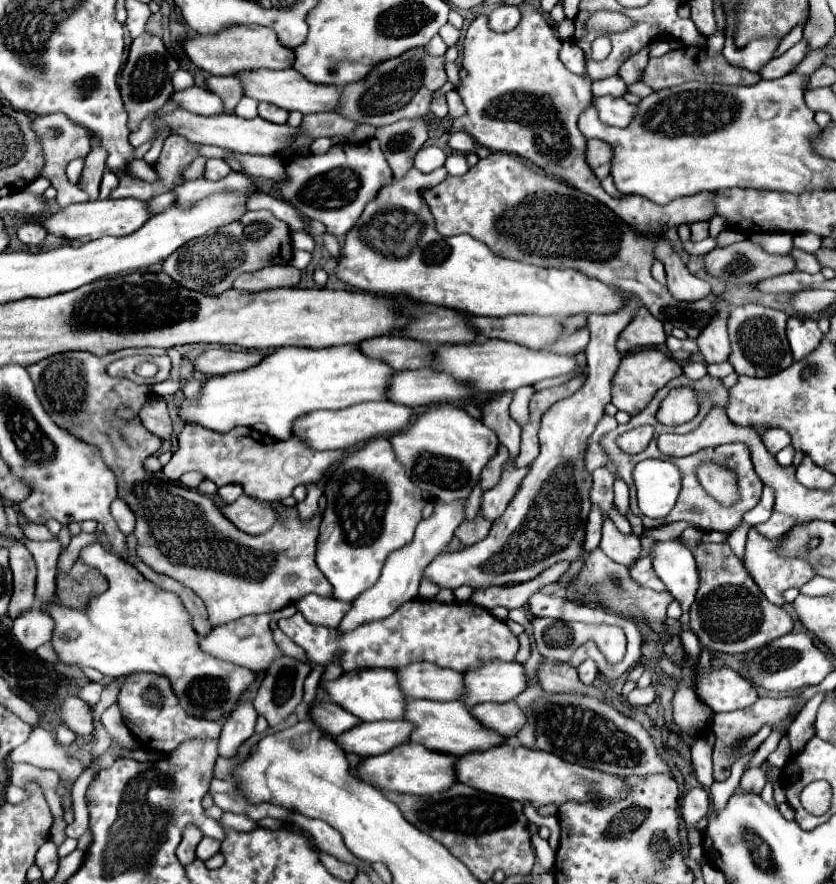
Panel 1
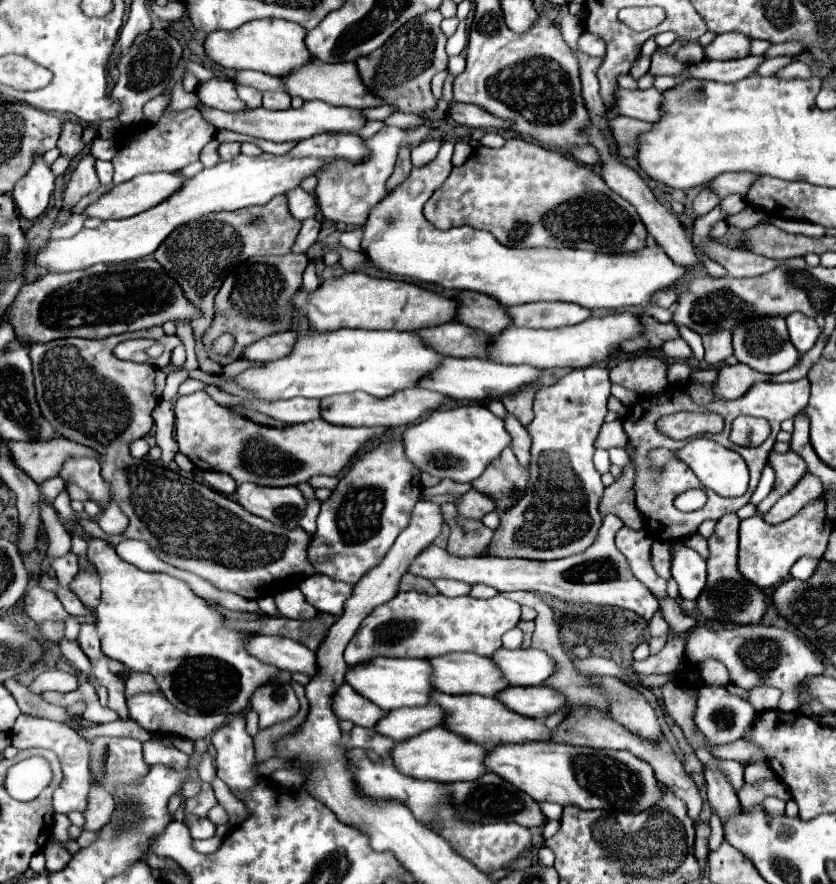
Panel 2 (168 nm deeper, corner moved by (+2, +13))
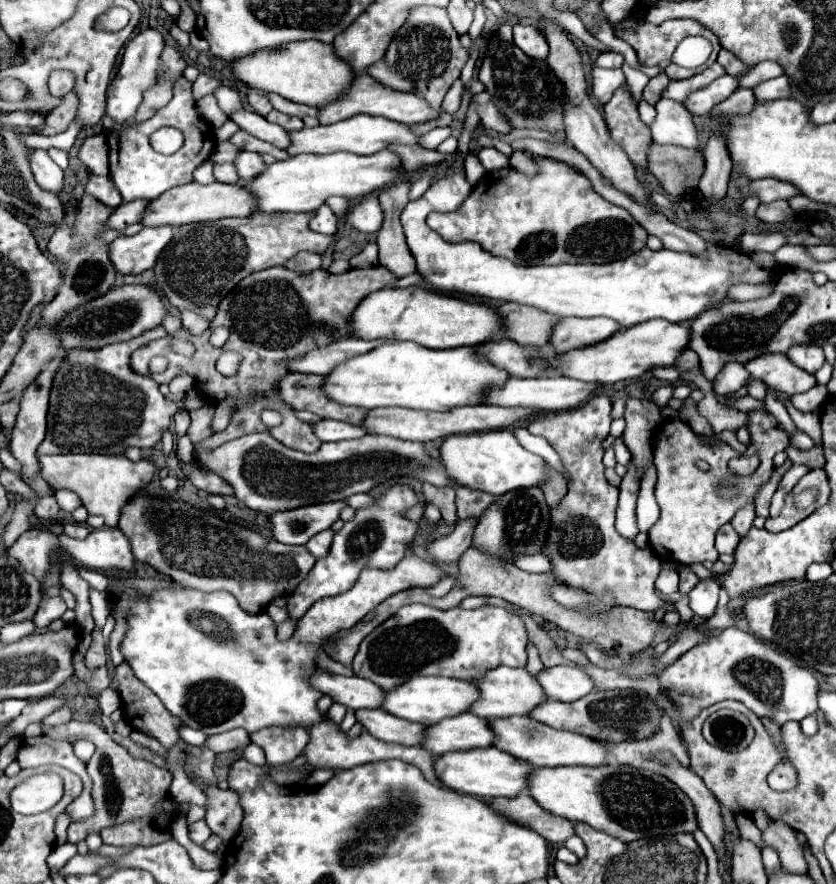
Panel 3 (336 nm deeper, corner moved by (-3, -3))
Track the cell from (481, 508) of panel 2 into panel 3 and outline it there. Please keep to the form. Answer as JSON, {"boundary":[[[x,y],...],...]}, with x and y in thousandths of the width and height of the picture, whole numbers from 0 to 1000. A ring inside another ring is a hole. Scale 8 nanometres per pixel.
{"boundary":[[[554,586],[544,593],[542,602],[516,613],[511,618],[511,624],[518,633],[523,636],[544,636],[549,633],[549,629],[563,618],[566,613],[566,600],[571,595],[571,586]]]}

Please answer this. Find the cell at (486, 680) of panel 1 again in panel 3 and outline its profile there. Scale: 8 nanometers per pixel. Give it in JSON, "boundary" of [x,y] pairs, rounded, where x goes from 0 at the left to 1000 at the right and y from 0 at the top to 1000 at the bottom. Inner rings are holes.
{"boundary":[[[664,753],[650,756],[640,765],[652,787],[669,794],[685,794],[709,781],[707,767],[693,753]]]}

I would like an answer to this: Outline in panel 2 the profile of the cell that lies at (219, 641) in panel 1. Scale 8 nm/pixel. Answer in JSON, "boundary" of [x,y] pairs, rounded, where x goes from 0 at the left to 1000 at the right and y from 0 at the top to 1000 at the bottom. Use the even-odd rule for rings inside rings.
{"boundary":[[[301,717],[297,729],[297,738],[316,749],[330,751],[335,758],[344,760],[361,760],[371,767],[378,765],[378,738],[361,731],[359,726],[352,726],[349,722],[340,719],[316,719],[316,717]]]}

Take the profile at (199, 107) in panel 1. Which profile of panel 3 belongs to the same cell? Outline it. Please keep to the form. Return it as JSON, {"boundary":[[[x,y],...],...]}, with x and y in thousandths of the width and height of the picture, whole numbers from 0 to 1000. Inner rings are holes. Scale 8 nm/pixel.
{"boundary":[[[286,122],[281,124],[279,129],[274,129],[274,133],[293,149],[298,149],[300,154],[310,156],[310,158],[317,158],[317,161],[324,161],[327,165],[331,167],[343,167],[346,163],[346,156],[343,156],[343,149],[324,138],[319,138],[315,131],[310,131],[307,127],[300,127],[300,124],[293,124],[293,122]]]}

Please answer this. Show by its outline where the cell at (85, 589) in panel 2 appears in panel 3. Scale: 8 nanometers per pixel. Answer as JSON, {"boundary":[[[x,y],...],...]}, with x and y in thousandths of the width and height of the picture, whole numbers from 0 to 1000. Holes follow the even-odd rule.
{"boundary":[[[114,710],[111,715],[109,715],[109,731],[106,731],[106,735],[102,738],[102,751],[104,751],[104,756],[116,756],[116,753],[126,753],[126,747],[128,747],[128,742],[126,742],[126,733],[123,733],[123,729],[126,729],[126,724],[123,724],[123,717],[121,717],[121,713],[118,710]]]}

